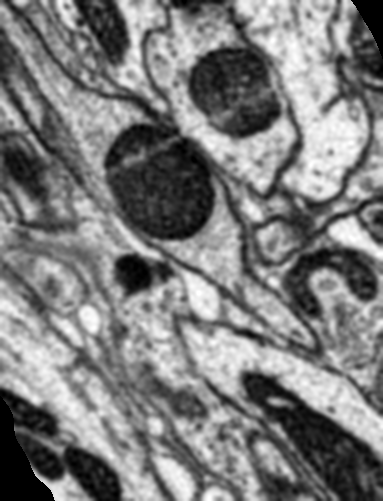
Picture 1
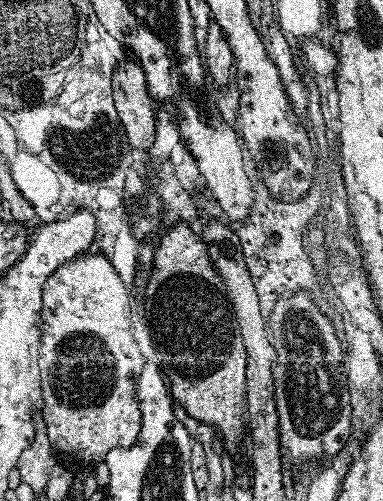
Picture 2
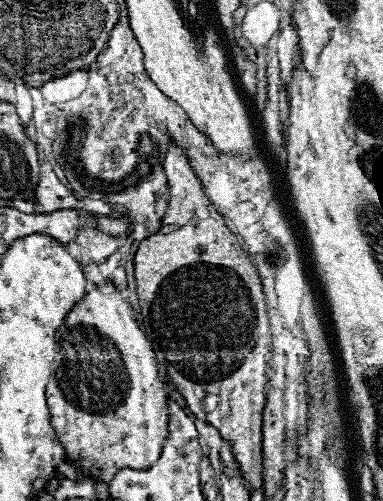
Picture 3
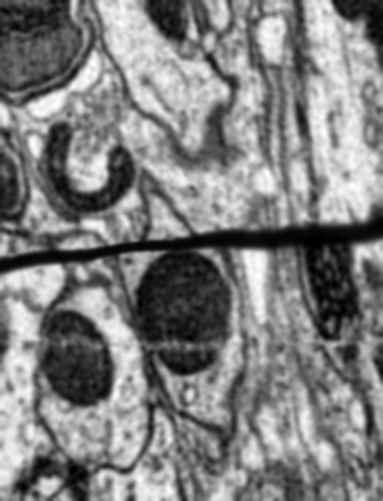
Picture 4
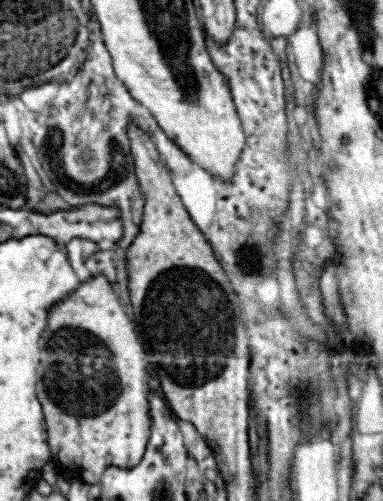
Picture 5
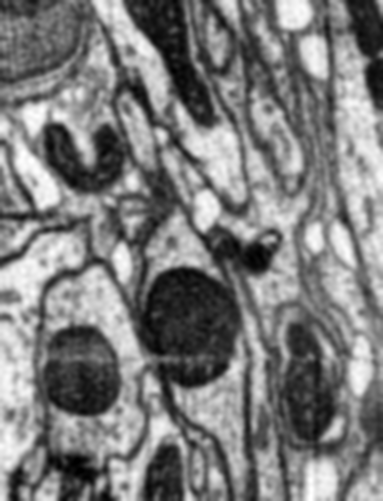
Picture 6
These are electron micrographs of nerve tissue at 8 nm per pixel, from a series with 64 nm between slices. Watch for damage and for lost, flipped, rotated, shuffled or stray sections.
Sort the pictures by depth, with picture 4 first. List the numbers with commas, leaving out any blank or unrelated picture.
4, 3, 5, 1, 6, 2

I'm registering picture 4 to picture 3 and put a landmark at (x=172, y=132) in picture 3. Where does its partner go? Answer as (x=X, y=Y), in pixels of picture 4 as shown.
(x=146, y=149)

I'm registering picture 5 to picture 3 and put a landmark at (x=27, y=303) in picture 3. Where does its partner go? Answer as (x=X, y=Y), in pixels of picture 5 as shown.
(x=14, y=306)

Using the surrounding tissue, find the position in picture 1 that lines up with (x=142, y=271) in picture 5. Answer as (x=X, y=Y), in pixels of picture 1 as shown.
(x=226, y=210)

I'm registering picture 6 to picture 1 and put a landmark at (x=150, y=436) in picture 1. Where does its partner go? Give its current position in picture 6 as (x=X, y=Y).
(x=313, y=105)

